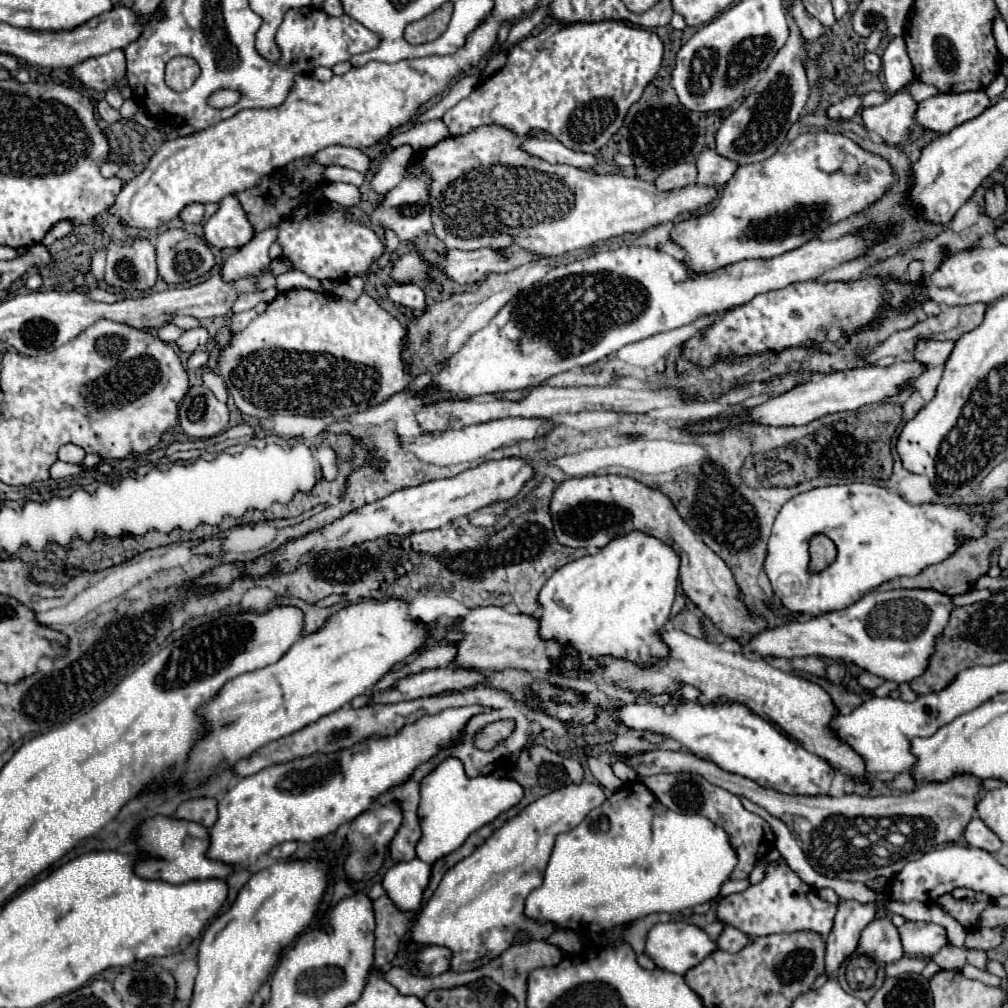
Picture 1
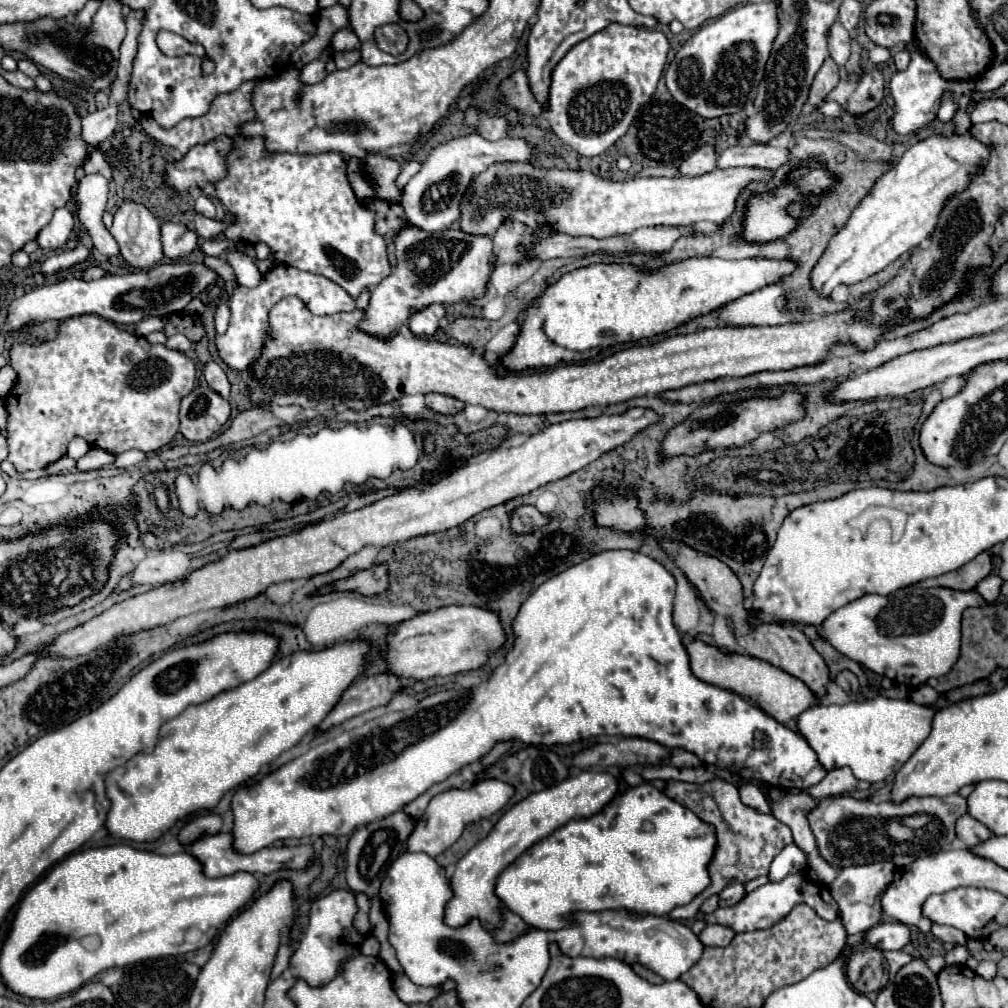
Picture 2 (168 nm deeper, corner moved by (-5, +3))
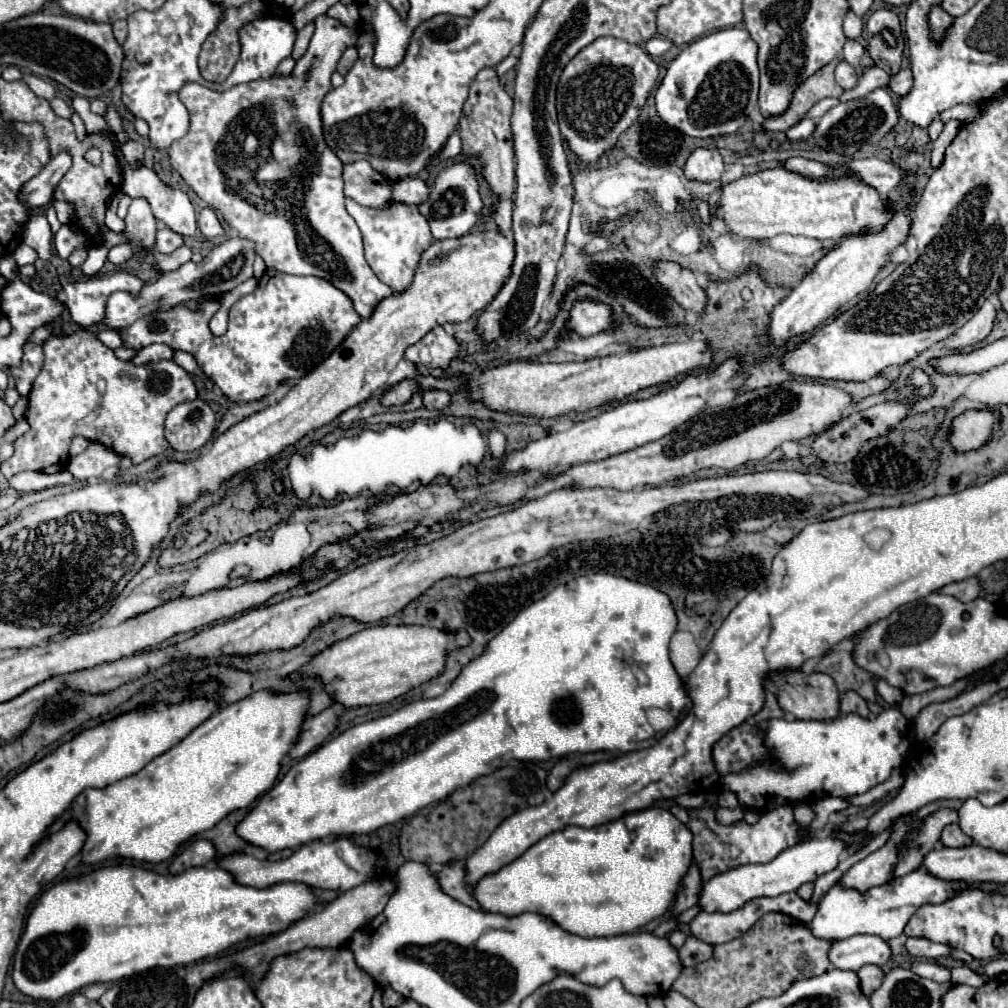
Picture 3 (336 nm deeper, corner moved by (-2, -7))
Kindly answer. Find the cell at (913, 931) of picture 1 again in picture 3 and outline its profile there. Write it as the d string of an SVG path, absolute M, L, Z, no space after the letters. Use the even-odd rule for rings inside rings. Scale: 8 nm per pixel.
M856 936L834 942L830 948L830 962L840 970L858 970L864 964L884 966L892 958L888 942L876 936Z

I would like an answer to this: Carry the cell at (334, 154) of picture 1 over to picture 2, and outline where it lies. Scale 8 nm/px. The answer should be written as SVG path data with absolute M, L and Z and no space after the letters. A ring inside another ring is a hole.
M375 154L375 156L367 156L365 158L365 170L371 176L371 180L377 184L377 198L383 200L391 200L391 202L399 202L401 200L401 190L397 188L397 176L401 174L403 166L387 156Z

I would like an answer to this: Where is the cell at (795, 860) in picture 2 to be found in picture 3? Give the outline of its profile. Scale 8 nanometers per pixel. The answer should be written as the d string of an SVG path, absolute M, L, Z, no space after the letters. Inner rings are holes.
M824 838L824 840L806 840L800 842L784 852L780 852L772 862L768 864L748 864L738 866L734 870L728 870L724 874L718 874L710 878L706 884L702 884L700 900L698 904L706 912L732 912L740 908L744 902L758 898L758 896L780 896L786 892L796 892L802 884L814 882L818 876L832 872L838 866L838 856L844 850L844 842L838 838Z

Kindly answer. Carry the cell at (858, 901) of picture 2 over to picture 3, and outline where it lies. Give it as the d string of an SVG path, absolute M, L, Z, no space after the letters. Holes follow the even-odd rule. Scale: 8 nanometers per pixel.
M900 816L894 822L894 834L892 838L874 854L866 856L864 860L856 862L848 872L844 872L844 876L838 882L844 882L844 886L852 886L854 890L860 890L864 894L864 890L870 890L874 886L886 884L890 878L894 878L894 866L896 866L896 846L902 842L904 834L918 826L920 822L910 822L906 824L908 816Z

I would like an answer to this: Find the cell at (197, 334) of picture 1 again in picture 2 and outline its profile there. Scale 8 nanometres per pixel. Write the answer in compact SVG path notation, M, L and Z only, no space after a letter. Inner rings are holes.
M175 334L175 336L169 336L169 338L167 338L165 346L167 346L169 350L177 350L177 352L189 352L189 350L193 348L193 342L191 342L191 340L187 340L185 336Z

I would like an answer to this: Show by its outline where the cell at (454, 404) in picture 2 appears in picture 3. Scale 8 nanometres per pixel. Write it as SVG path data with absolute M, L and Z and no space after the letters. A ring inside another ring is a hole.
M424 390L422 400L424 400L424 406L428 410L444 410L444 408L450 406L450 400L452 398L444 390Z

